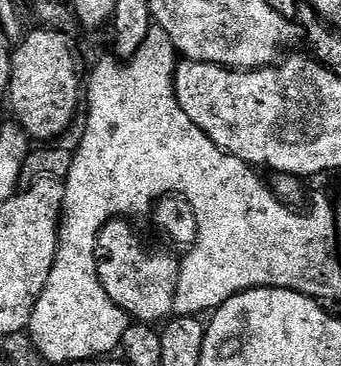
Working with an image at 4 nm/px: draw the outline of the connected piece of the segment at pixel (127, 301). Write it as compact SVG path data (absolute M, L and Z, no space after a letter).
M111 220L102 231L97 232L94 252L101 288L133 320L149 325L160 320L163 322L174 311L179 260L142 246L141 239L132 232L131 227L127 220Z

